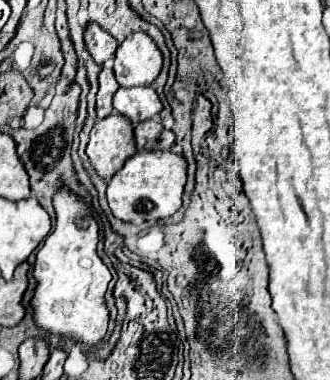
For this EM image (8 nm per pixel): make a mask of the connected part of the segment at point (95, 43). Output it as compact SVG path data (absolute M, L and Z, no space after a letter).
M89 23L89 25L85 27L83 39L85 39L85 47L87 47L89 53L93 55L95 63L103 65L107 59L111 59L111 57L115 55L117 41L115 41L107 31L103 31L97 23Z

